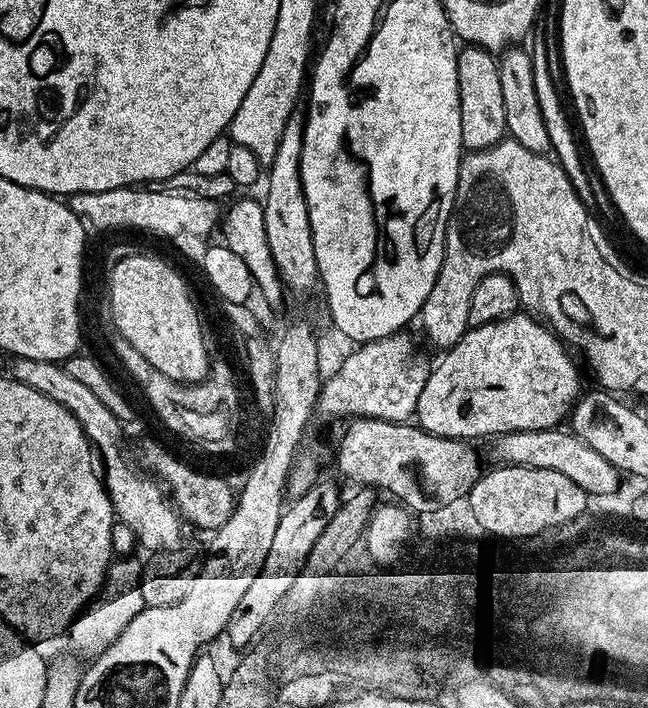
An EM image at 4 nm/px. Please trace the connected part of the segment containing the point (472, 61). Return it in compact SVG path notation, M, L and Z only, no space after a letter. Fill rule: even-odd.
M464 46L456 53L458 62L458 90L462 110L462 142L465 149L477 152L505 139L506 115L502 104L502 85L499 81L499 63L493 53L484 48Z

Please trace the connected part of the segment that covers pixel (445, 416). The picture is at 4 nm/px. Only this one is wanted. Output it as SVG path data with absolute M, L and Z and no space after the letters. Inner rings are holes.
M513 314L495 320L489 324L483 324L477 328L469 327L468 331L461 336L459 342L443 353L440 365L433 367L426 378L425 386L418 397L418 404L414 415L415 423L423 432L428 432L432 436L441 436L451 440L475 441L475 436L488 436L495 438L502 432L521 432L522 430L546 430L557 427L561 423L560 419L567 417L572 411L572 405L576 403L581 395L580 372L576 369L576 364L572 361L573 353L569 351L563 340L548 327L547 323L541 322L532 314Z

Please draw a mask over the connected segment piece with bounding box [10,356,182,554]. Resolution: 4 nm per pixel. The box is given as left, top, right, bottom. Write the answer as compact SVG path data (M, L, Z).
M12 356L10 362L12 362L11 379L46 394L46 398L58 402L63 408L70 410L74 418L78 418L78 426L82 426L86 438L98 453L104 488L108 491L115 519L130 526L130 530L136 535L137 545L141 549L149 548L149 553L152 554L177 547L181 543L182 517L164 484L141 470L135 463L132 465L128 461L128 456L124 453L125 429L120 419L106 406L102 406L102 401L83 382L77 382L73 376L66 374L63 363L21 356Z

